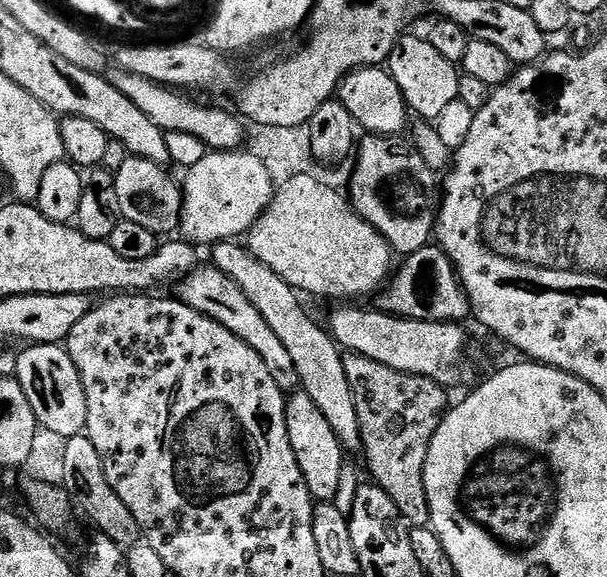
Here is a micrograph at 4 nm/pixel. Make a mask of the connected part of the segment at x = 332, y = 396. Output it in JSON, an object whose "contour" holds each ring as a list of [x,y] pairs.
{"contour":[[[220,242],[210,252],[215,259],[212,260],[214,267],[221,269],[241,286],[241,290],[245,290],[245,298],[249,298],[249,302],[253,302],[253,306],[261,310],[265,322],[269,322],[269,327],[277,333],[277,338],[281,338],[281,346],[289,350],[297,366],[302,392],[309,394],[309,398],[317,402],[321,414],[325,414],[329,426],[333,426],[333,434],[337,434],[344,449],[348,453],[362,453],[363,439],[357,402],[353,386],[349,386],[349,378],[345,374],[344,353],[335,343],[334,336],[303,309],[303,304],[299,301],[302,300],[300,293],[288,286],[281,274],[273,274],[273,270],[269,270],[269,266],[261,262],[261,258],[254,256],[250,248],[239,242]]]}

